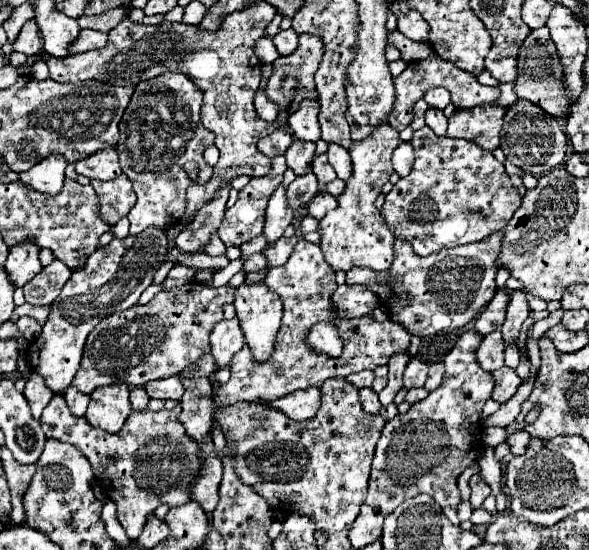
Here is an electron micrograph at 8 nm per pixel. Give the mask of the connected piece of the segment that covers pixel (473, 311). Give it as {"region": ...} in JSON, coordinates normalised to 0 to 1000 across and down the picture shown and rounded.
{"region":[[[854,418],[823,436],[772,447],[728,465],[708,465],[691,436],[674,433],[671,476],[660,498],[637,498],[626,487],[596,487],[589,495],[589,516],[620,516],[626,527],[633,527],[660,578],[681,585],[698,607],[732,611],[756,600],[772,600],[803,582],[823,560],[823,553],[834,549],[834,538],[840,538],[851,433]]]}

